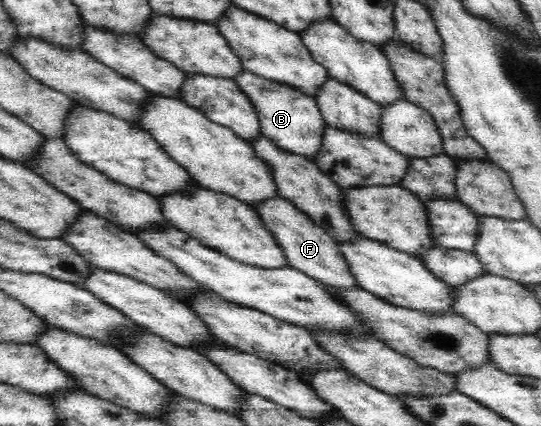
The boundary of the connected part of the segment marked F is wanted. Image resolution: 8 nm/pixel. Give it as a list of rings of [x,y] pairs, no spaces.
[[[276,195],[276,197],[273,197],[271,200],[261,201],[254,209],[257,212],[257,215],[260,216],[260,220],[264,222],[266,230],[270,231],[273,238],[278,242],[279,248],[290,268],[304,272],[308,277],[325,284],[328,288],[348,289],[359,287],[359,282],[357,282],[357,279],[354,278],[351,271],[349,271],[349,263],[345,261],[344,254],[341,253],[338,241],[333,240],[327,232],[322,228],[319,228],[318,225],[312,223],[303,212],[300,212],[298,208],[295,208],[292,205],[292,202]]]

